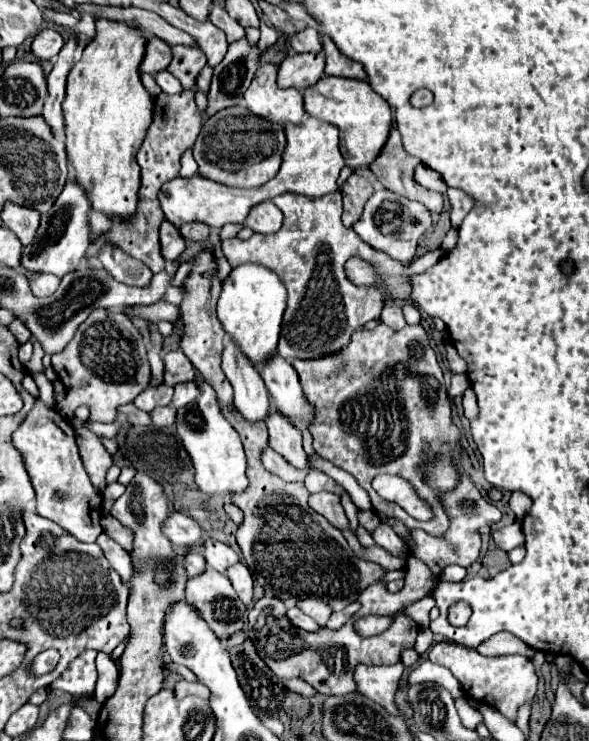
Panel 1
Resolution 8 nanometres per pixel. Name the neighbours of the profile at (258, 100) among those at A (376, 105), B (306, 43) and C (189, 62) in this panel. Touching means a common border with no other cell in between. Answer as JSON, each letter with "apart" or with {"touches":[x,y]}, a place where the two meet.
{"A":{"touches":[303,103]},"B":"apart","C":"apart"}

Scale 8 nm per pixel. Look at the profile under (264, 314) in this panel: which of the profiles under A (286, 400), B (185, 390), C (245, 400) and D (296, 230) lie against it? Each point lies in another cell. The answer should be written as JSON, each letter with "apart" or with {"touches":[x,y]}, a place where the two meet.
{"A":{"touches":[267,359]},"B":"apart","C":{"touches":[242,352]},"D":{"touches":[284,287]}}

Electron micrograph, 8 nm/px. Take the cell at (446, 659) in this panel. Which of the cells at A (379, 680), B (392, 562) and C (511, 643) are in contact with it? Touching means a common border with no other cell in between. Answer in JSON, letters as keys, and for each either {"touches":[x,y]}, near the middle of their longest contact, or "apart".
{"A":"apart","B":"apart","C":{"touches":[502,655]}}

